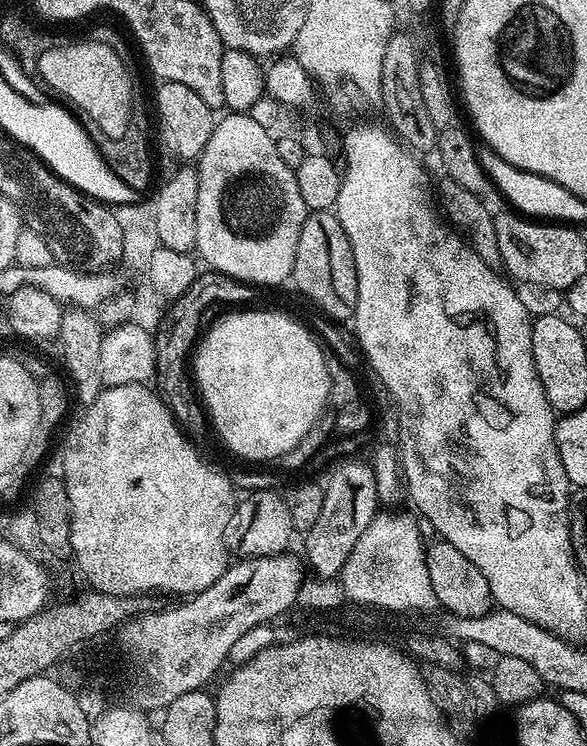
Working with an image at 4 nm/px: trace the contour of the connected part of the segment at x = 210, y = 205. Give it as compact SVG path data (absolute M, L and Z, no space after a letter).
M229 111L228 116L220 116L217 119L214 130L210 134L210 142L202 150L202 154L195 161L197 186L196 186L196 247L200 252L199 259L208 263L209 269L220 272L223 276L230 276L233 280L241 281L245 285L257 286L256 284L280 284L287 281L292 274L294 266L294 254L298 250L298 234L302 234L302 222L307 218L309 210L304 204L301 191L298 190L298 178L295 171L278 155L278 146L273 136L262 129L247 112Z

